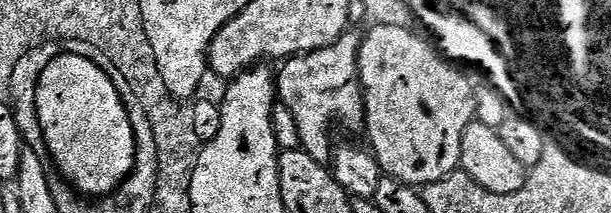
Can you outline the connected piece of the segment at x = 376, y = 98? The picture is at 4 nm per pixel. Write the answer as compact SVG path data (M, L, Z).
M373 25L372 31L367 35L363 35L360 44L360 88L364 92L364 120L366 123L366 131L368 130L368 138L372 141L370 145L371 153L375 154L381 171L387 177L396 179L406 186L413 188L423 188L434 184L438 180L442 180L446 176L457 173L460 165L460 149L462 148L462 132L466 132L466 128L473 122L476 116L476 92L474 82L471 82L466 75L463 74L459 65L453 64L449 59L445 58L443 53L431 41L427 42L424 38L419 38L416 34L411 34L409 27L386 27Z

